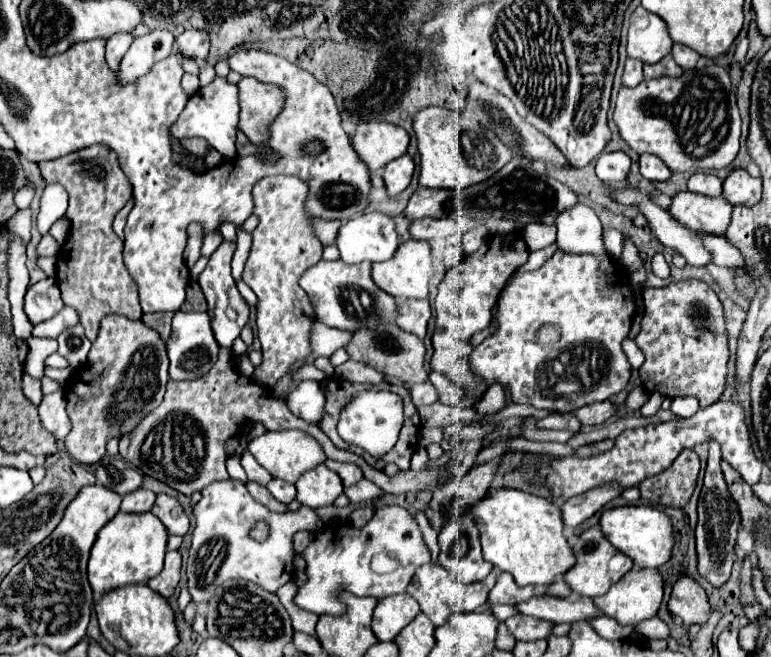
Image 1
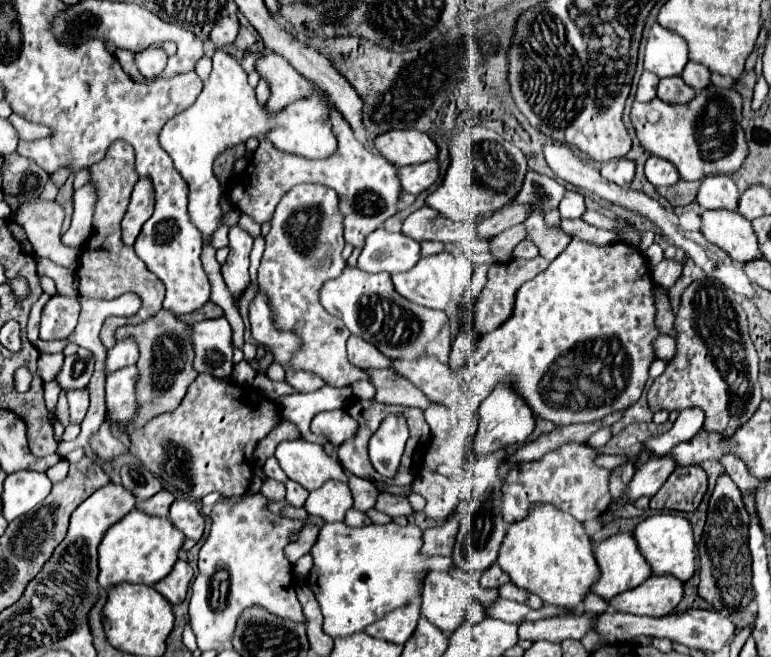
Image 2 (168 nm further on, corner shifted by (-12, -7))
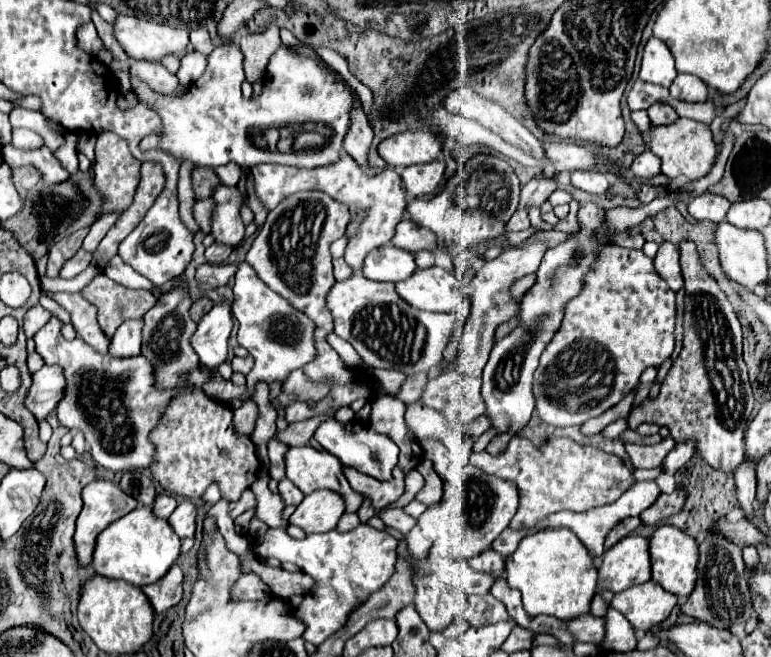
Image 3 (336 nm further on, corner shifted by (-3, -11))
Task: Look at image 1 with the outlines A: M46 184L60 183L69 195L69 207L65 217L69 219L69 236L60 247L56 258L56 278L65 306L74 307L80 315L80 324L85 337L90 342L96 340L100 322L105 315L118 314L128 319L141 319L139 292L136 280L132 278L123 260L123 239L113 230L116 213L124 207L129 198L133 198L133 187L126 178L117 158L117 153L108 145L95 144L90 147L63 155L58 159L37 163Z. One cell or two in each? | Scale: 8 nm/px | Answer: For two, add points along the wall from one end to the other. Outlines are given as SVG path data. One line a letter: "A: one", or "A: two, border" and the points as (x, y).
A: one

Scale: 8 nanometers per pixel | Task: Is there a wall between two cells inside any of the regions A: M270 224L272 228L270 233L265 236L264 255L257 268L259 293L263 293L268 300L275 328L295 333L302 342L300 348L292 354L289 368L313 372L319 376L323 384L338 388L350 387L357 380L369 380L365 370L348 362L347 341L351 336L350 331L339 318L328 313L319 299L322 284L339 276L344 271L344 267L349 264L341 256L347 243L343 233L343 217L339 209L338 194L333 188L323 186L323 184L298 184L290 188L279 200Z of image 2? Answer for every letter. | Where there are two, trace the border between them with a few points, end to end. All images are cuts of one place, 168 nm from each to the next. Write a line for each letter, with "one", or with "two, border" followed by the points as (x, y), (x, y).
A: one

